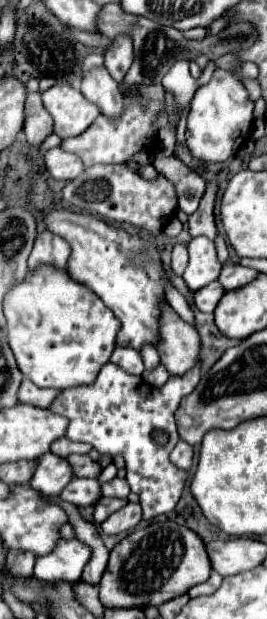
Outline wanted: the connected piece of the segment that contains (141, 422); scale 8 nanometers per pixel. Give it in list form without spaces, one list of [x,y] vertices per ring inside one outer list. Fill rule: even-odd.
[[[108,362],[98,374],[94,386],[78,386],[74,390],[64,390],[50,404],[50,412],[68,418],[66,438],[88,442],[100,456],[122,456],[125,461],[126,476],[132,492],[140,496],[140,506],[144,510],[144,518],[154,518],[168,514],[174,510],[184,482],[186,472],[174,470],[168,456],[170,450],[180,440],[174,412],[180,406],[180,400],[194,390],[200,380],[202,362],[196,362],[196,368],[188,370],[182,376],[170,376],[168,382],[160,388],[150,386],[142,380],[142,376],[128,374],[124,368]],[[152,430],[166,430],[170,440],[166,446],[154,444],[150,438]]]

